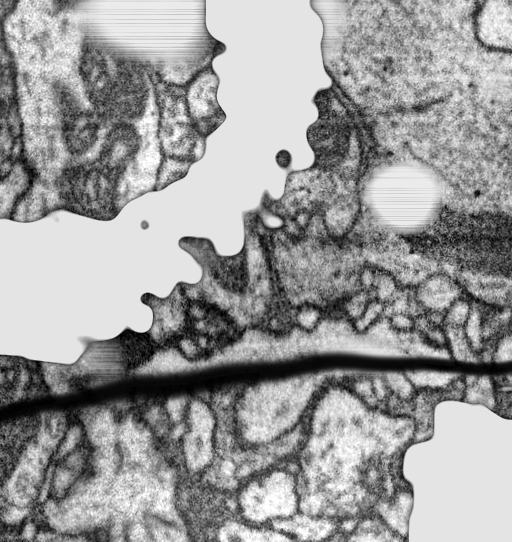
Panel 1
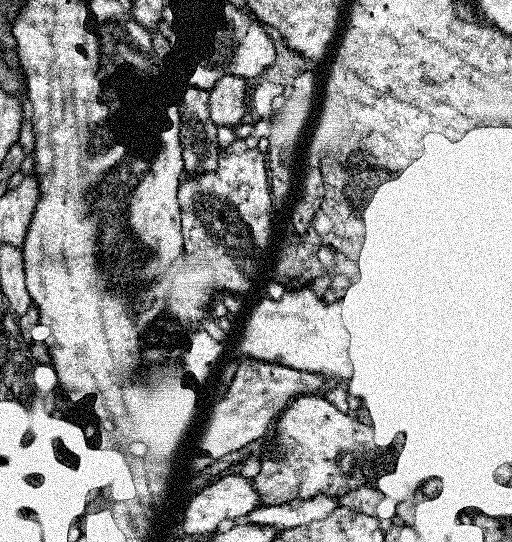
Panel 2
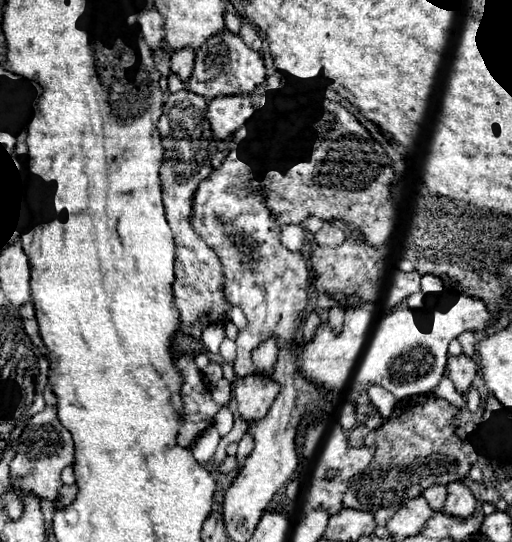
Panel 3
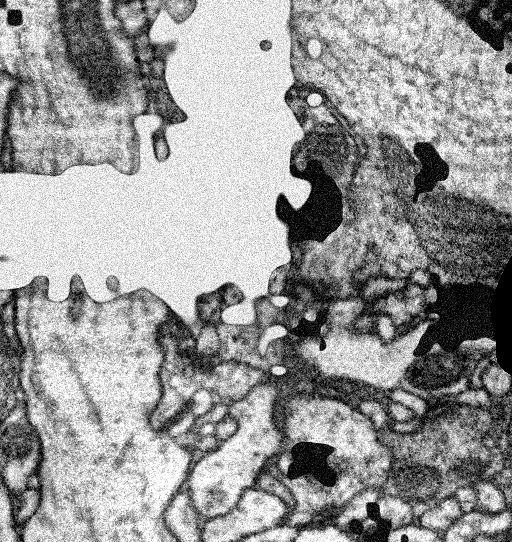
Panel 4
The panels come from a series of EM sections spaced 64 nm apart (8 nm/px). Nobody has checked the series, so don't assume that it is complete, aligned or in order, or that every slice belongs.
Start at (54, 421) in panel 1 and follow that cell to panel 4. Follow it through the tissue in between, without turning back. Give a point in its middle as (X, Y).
(18, 451)

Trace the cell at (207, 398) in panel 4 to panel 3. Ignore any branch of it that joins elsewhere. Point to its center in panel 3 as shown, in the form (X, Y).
(224, 421)

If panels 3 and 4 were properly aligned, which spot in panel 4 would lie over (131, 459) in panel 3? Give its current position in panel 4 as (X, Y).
(99, 450)

